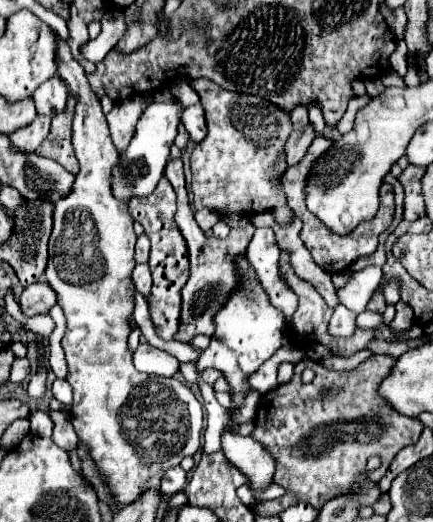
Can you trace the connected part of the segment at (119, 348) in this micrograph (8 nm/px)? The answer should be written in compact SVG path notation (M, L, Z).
M58 38L56 46L56 64L58 78L68 88L68 94L76 98L76 114L72 122L72 146L76 158L80 162L80 172L76 174L74 186L68 196L60 198L54 208L54 230L48 244L48 266L46 266L46 282L58 296L58 304L64 308L68 330L62 338L62 348L68 362L68 384L74 390L74 404L70 422L78 434L78 442L88 448L88 454L102 478L108 486L110 496L116 506L128 506L136 502L142 492L148 488L160 488L160 478L164 472L176 464L184 456L192 456L200 448L200 432L202 432L202 404L194 396L192 388L178 378L162 378L142 374L132 364L132 354L126 346L130 326L128 318L134 310L134 284L130 274L134 270L134 244L136 234L132 230L132 218L128 212L128 204L118 202L110 194L110 170L114 162L118 162L118 150L114 148L106 116L102 112L98 96L92 92L86 72L80 62L72 56L66 40Z

